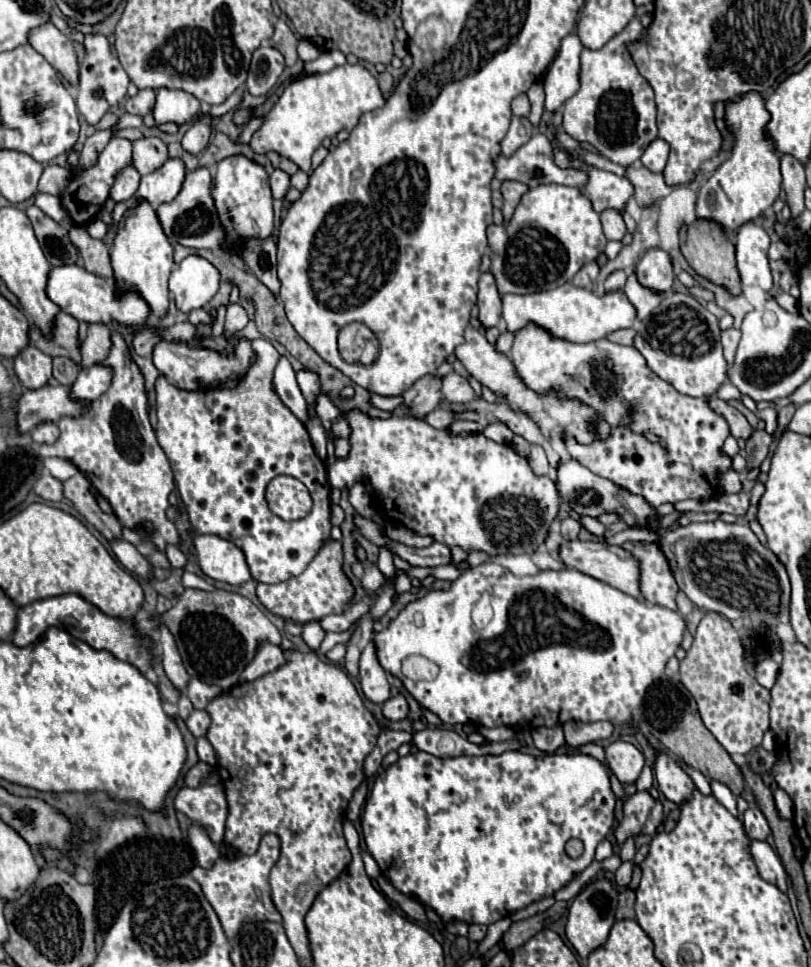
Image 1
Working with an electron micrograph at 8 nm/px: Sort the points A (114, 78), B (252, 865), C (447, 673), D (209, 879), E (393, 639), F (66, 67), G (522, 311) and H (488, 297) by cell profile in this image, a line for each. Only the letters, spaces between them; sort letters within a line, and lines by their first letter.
A
B D
C E
F
G
H

